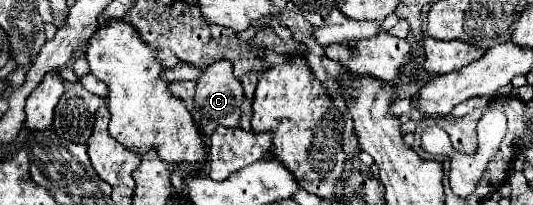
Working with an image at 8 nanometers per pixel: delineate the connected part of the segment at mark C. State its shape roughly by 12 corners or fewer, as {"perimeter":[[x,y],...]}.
{"perimeter":[[229,60],[197,78],[193,108],[203,136],[237,126],[241,82]]}

